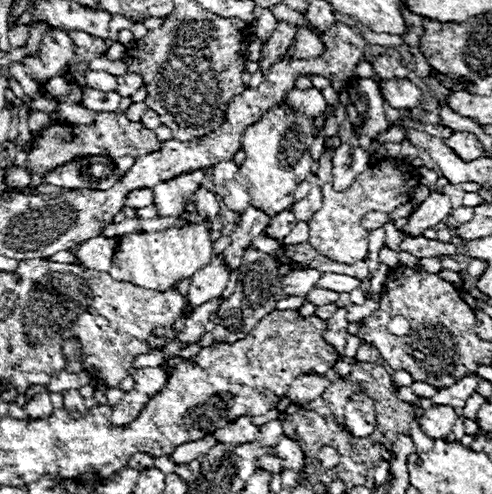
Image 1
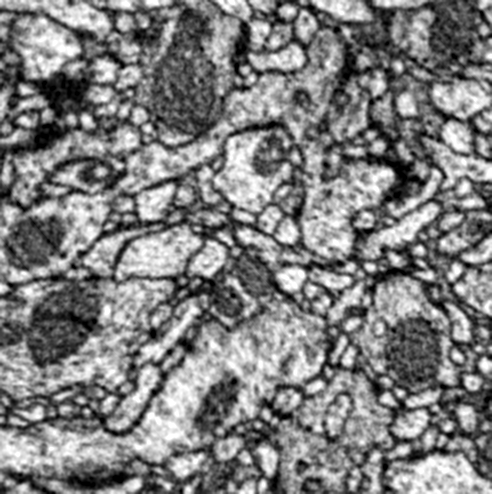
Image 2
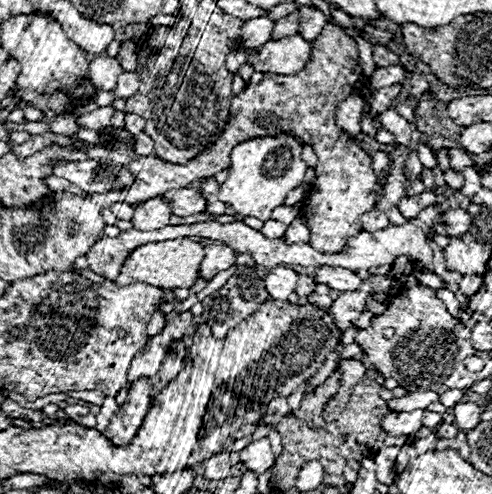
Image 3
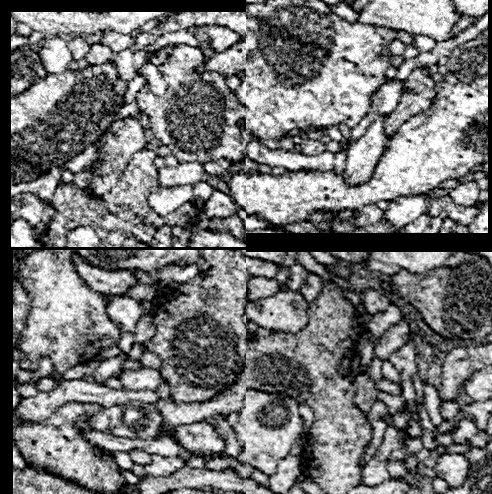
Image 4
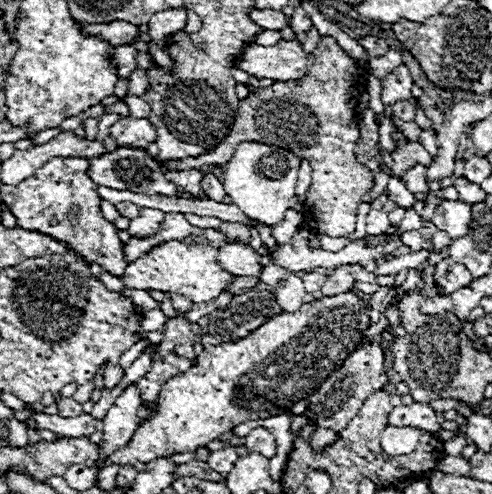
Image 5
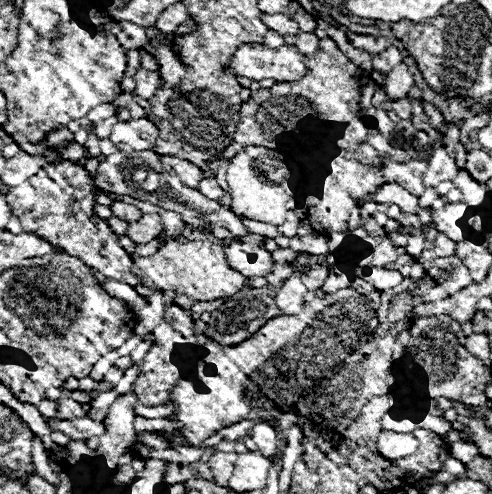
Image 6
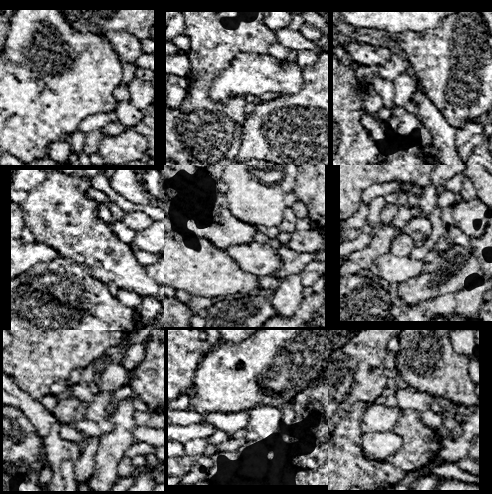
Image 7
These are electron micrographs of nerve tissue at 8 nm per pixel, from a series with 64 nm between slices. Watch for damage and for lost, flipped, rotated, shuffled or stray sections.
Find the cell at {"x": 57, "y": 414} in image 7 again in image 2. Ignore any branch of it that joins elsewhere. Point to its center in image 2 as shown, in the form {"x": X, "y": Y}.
{"x": 66, "y": 410}

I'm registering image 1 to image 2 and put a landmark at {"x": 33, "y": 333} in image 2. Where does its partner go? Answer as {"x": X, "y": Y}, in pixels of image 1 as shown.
{"x": 25, "y": 304}

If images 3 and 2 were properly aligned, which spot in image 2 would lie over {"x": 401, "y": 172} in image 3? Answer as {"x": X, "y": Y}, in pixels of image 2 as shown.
{"x": 394, "y": 176}

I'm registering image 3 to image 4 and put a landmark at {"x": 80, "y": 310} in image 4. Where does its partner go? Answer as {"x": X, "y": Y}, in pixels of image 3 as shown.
{"x": 69, "y": 66}

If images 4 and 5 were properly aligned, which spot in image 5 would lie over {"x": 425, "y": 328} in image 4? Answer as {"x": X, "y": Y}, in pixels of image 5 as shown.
{"x": 426, "y": 77}

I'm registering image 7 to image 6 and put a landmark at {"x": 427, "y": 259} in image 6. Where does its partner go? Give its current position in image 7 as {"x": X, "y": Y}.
{"x": 438, "y": 250}

